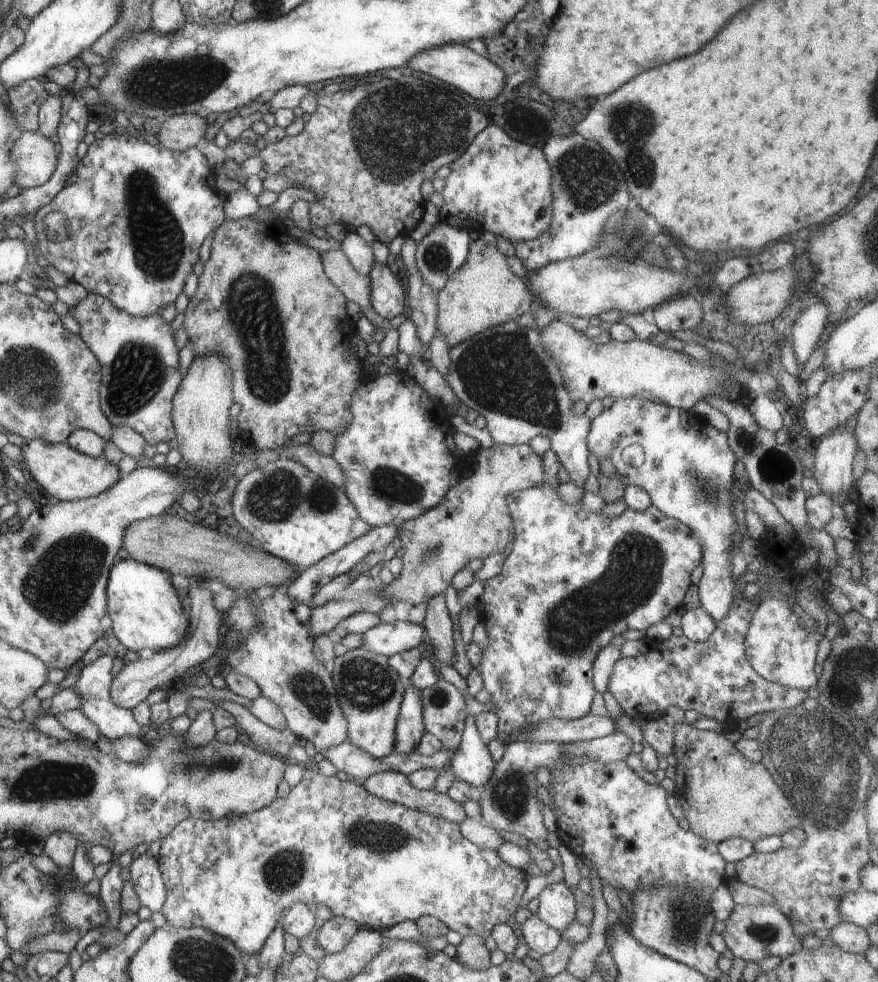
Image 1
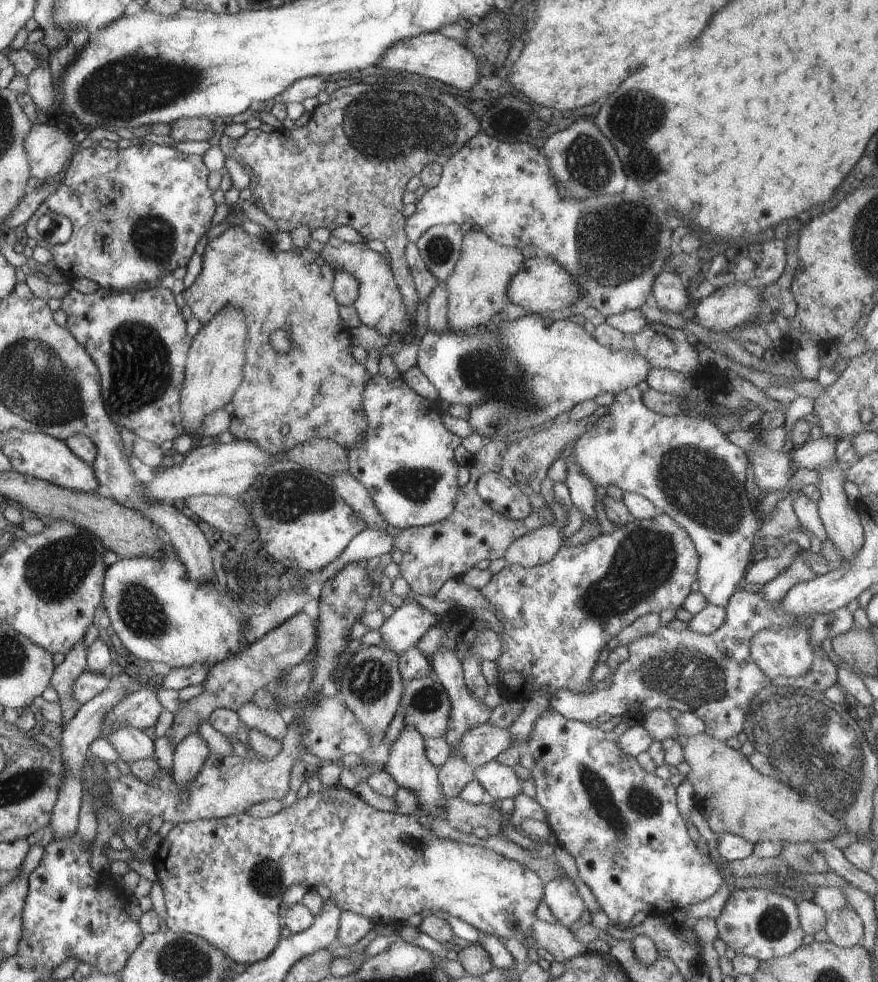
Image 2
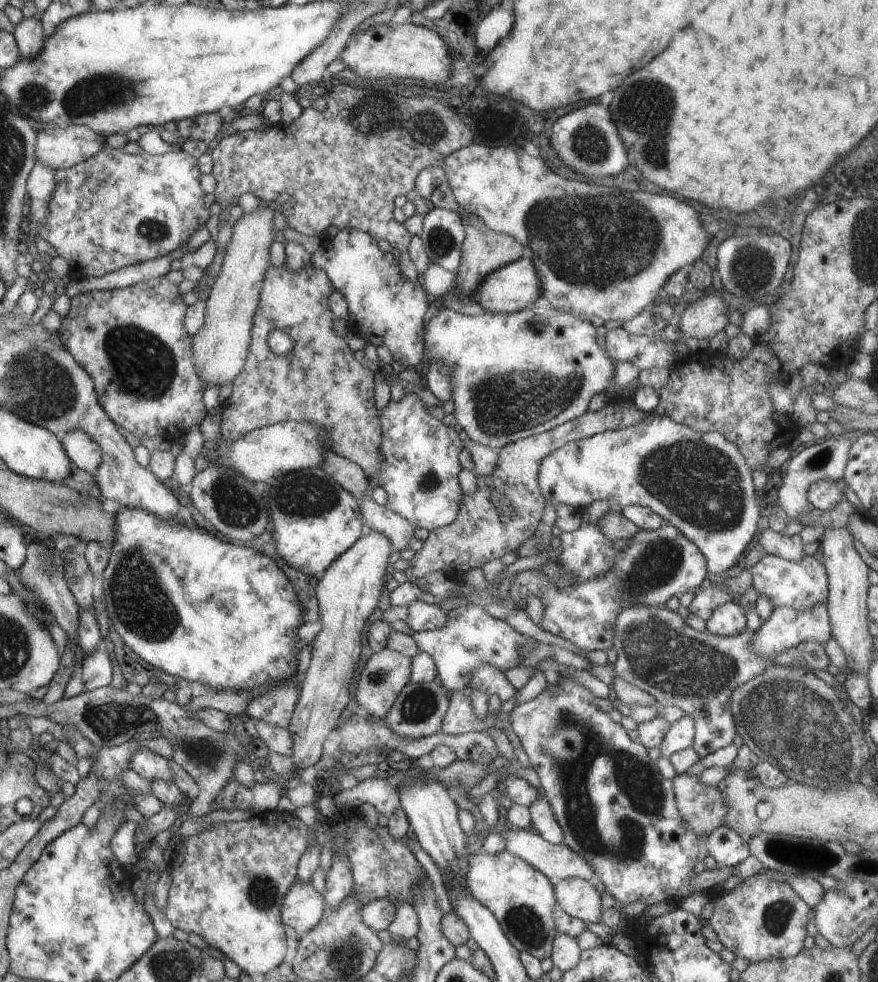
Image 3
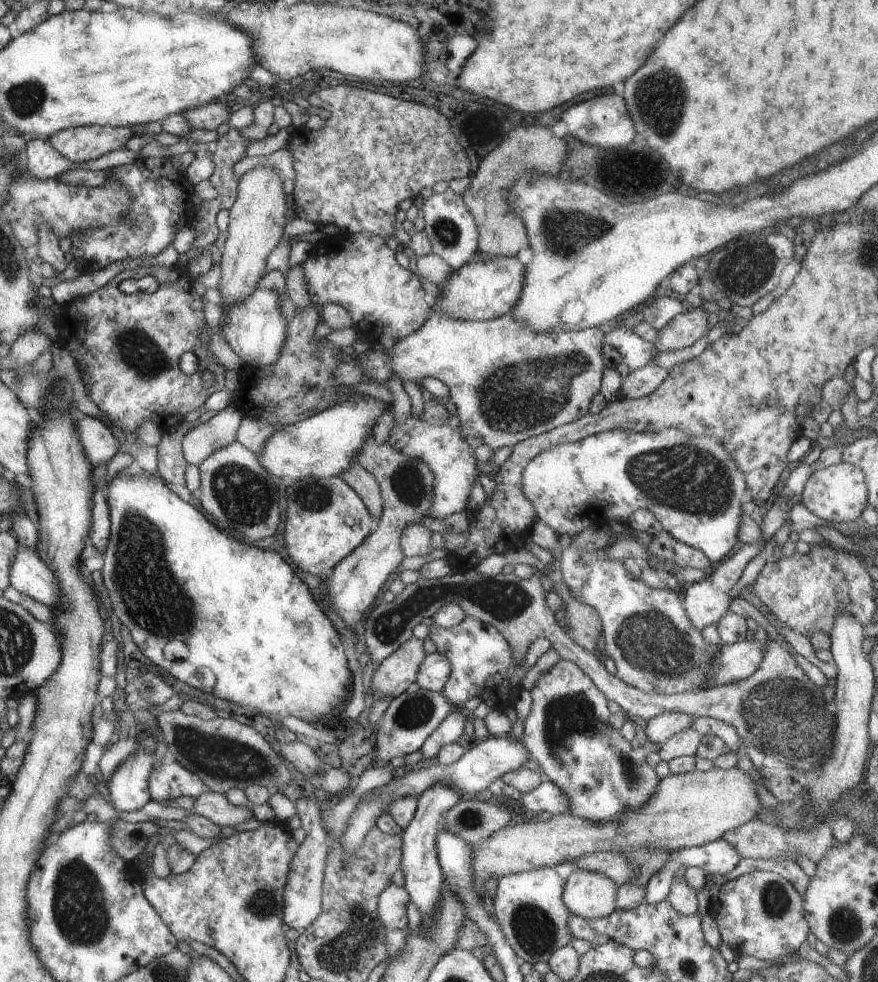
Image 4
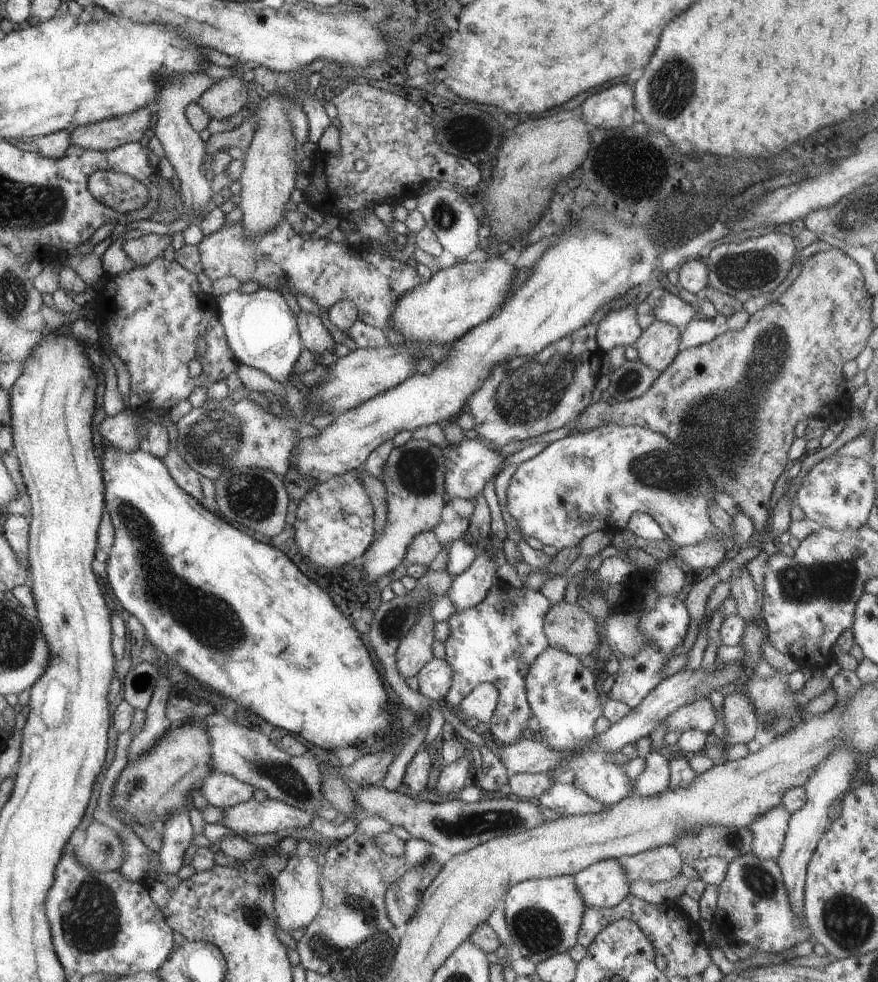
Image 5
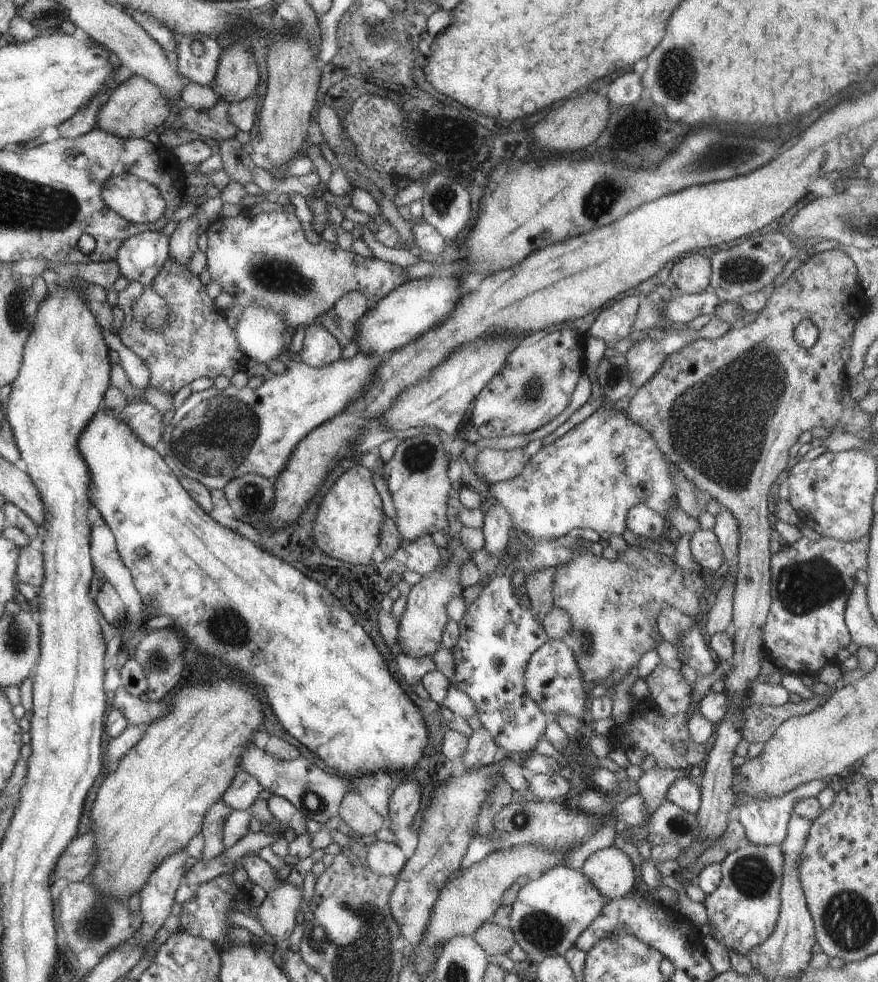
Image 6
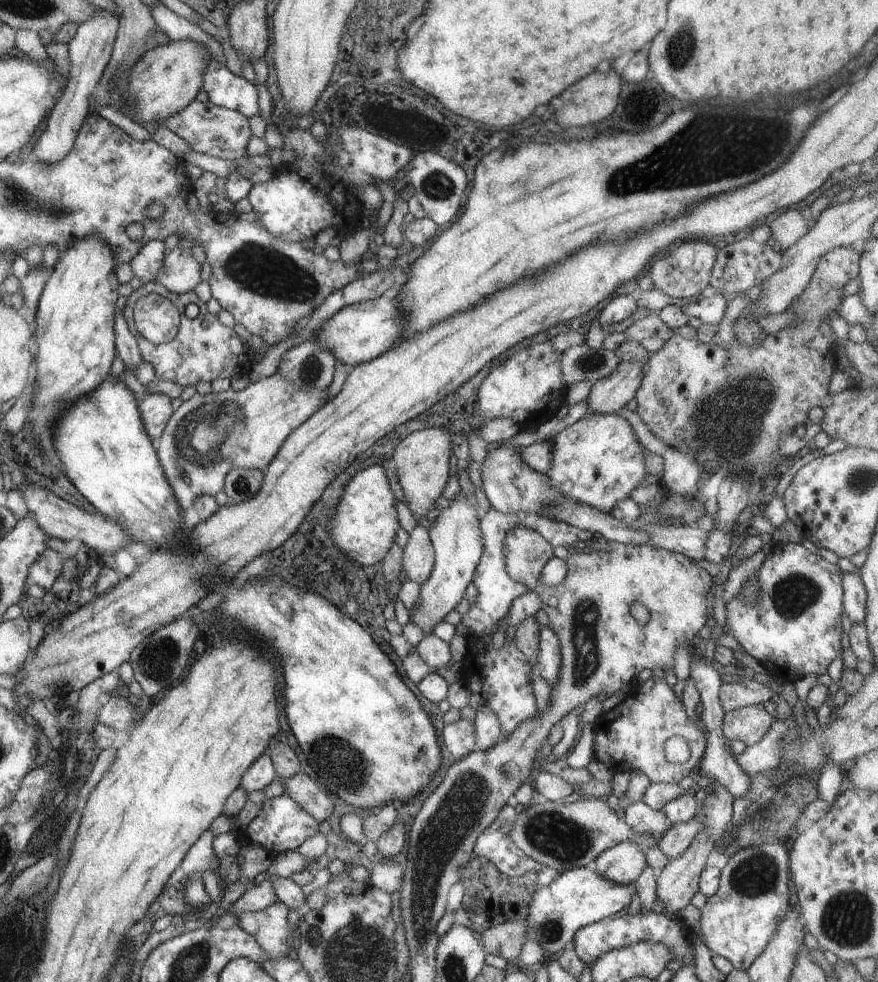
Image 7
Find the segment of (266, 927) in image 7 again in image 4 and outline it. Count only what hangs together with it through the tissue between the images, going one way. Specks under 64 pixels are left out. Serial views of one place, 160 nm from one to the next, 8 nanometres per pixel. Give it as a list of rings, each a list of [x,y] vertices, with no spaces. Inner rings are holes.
[[[308,796],[294,802],[300,827],[306,830],[306,838],[300,844],[300,848],[290,864],[286,880],[286,906],[285,924],[288,929],[296,929],[302,932],[308,928],[314,920],[318,919],[322,912],[322,892],[325,869],[327,866],[328,844],[326,843],[327,831],[323,828],[320,806]]]

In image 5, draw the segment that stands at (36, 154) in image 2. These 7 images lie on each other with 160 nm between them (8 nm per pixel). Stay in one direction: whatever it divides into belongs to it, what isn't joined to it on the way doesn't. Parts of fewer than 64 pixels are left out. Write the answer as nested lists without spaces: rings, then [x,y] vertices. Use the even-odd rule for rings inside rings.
[[[142,107],[128,114],[75,128],[71,132],[71,142],[87,149],[109,151],[142,140],[154,121],[152,109]]]

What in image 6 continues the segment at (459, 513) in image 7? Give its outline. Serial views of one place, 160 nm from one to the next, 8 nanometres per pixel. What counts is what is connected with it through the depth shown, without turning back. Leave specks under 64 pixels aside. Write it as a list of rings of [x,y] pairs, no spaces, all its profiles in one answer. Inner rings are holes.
[[[458,532],[452,536],[442,551],[448,551],[450,558],[438,565],[432,572],[424,575],[417,584],[411,586],[406,598],[405,610],[399,620],[399,640],[403,646],[401,654],[412,658],[432,656],[434,652],[443,648],[441,638],[444,627],[450,620],[446,606],[448,602],[463,593],[460,577],[462,565],[471,560],[471,552],[463,545]]]

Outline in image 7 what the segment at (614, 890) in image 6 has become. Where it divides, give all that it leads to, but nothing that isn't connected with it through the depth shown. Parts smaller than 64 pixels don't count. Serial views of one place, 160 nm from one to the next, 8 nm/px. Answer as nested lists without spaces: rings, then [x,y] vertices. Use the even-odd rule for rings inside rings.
[[[628,841],[602,852],[589,867],[620,886],[633,885],[647,866],[645,855],[638,844]]]

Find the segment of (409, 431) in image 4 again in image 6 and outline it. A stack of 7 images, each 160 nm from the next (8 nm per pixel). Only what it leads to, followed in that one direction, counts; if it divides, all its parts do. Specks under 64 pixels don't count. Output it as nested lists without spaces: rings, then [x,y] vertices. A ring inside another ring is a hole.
[[[486,447],[477,454],[476,466],[472,468],[475,474],[485,478],[488,485],[516,478],[526,468],[529,457],[524,448],[509,451]]]

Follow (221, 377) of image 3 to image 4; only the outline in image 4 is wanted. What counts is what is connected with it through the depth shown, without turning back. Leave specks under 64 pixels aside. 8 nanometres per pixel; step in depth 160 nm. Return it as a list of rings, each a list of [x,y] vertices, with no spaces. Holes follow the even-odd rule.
[[[256,166],[240,177],[237,197],[230,208],[230,220],[226,233],[226,242],[221,248],[220,266],[217,267],[219,276],[218,291],[222,308],[221,322],[226,320],[226,314],[248,296],[252,296],[258,288],[258,280],[266,270],[266,258],[276,248],[282,238],[282,230],[286,221],[286,195],[282,190],[282,178],[272,166]]]

